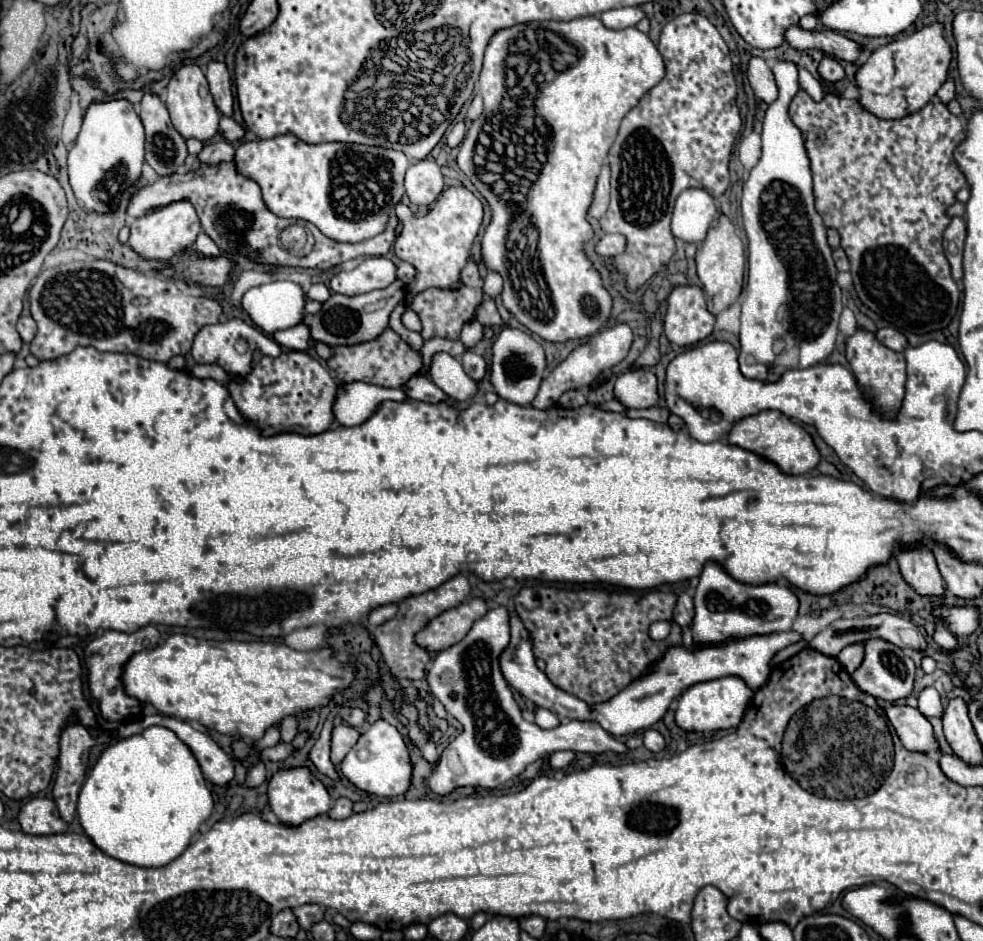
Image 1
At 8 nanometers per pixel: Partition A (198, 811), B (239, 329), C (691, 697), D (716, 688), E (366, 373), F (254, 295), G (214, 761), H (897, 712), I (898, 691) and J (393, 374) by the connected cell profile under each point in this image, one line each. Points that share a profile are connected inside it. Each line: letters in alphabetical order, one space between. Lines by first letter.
A
B
C D
E J
F
G
H
I

